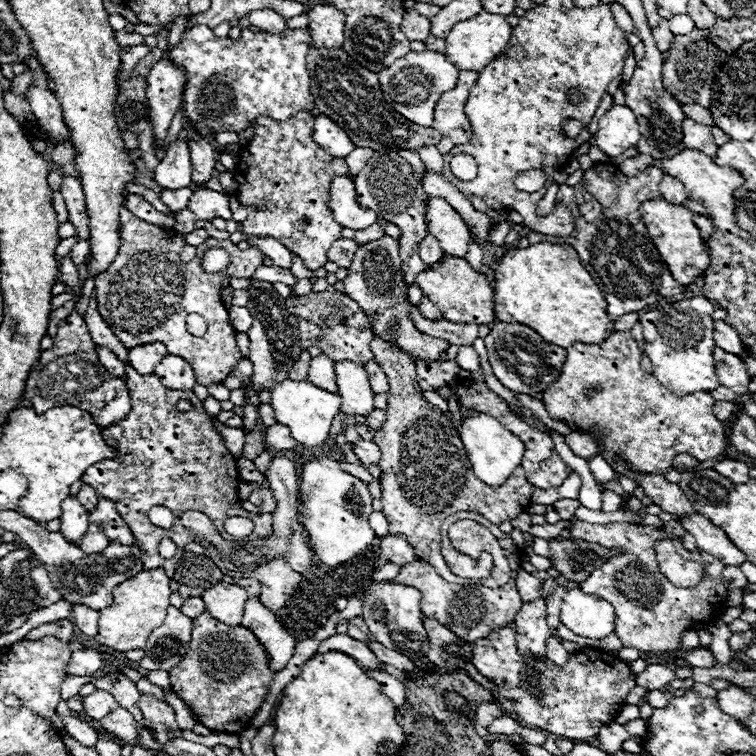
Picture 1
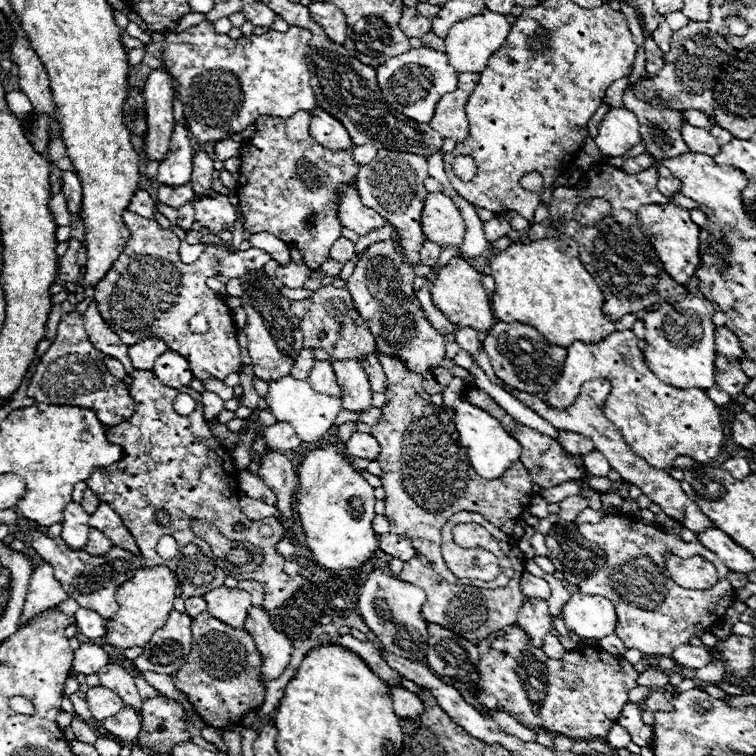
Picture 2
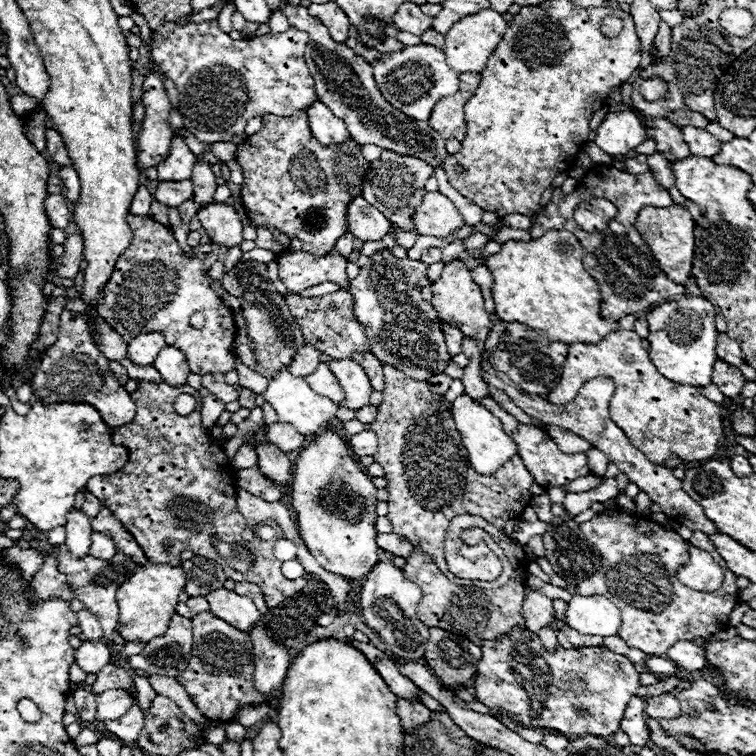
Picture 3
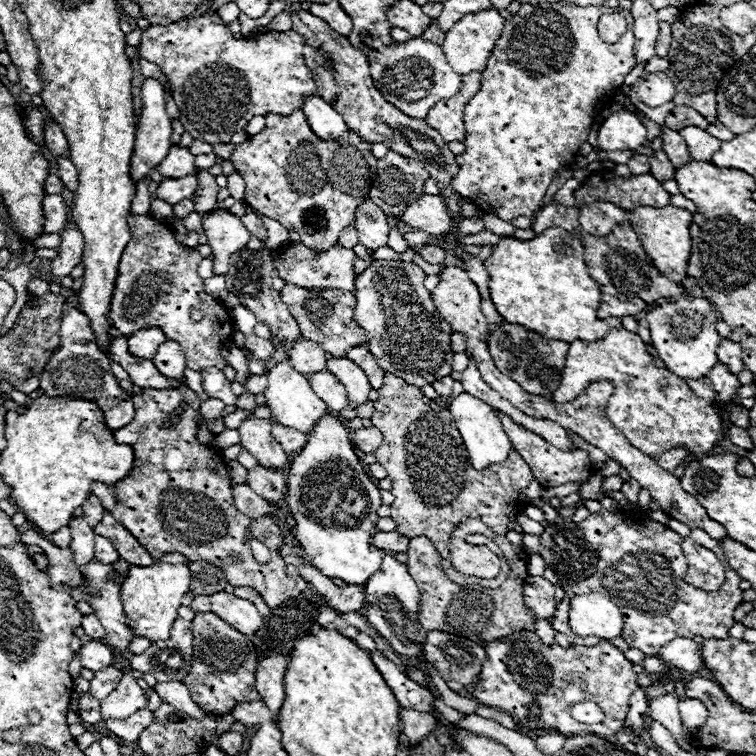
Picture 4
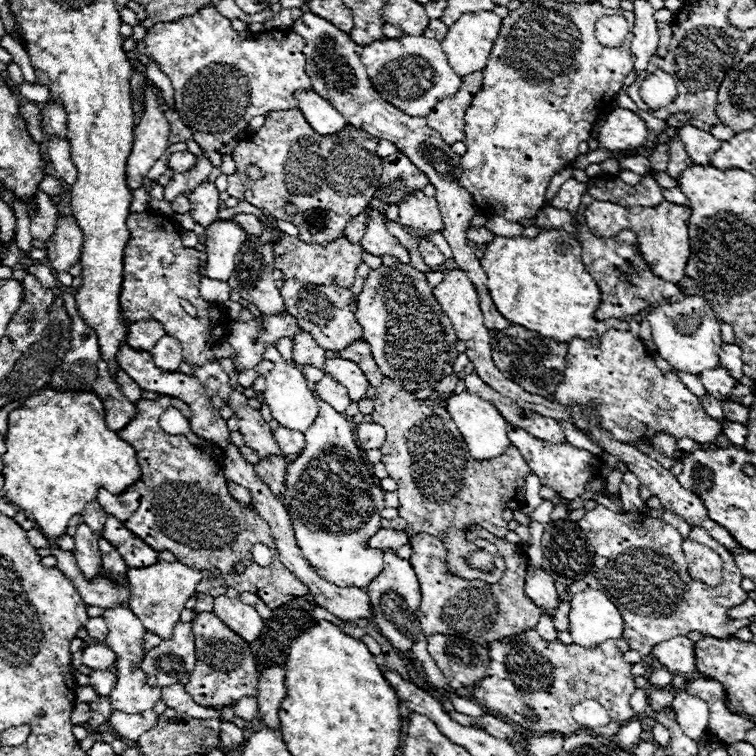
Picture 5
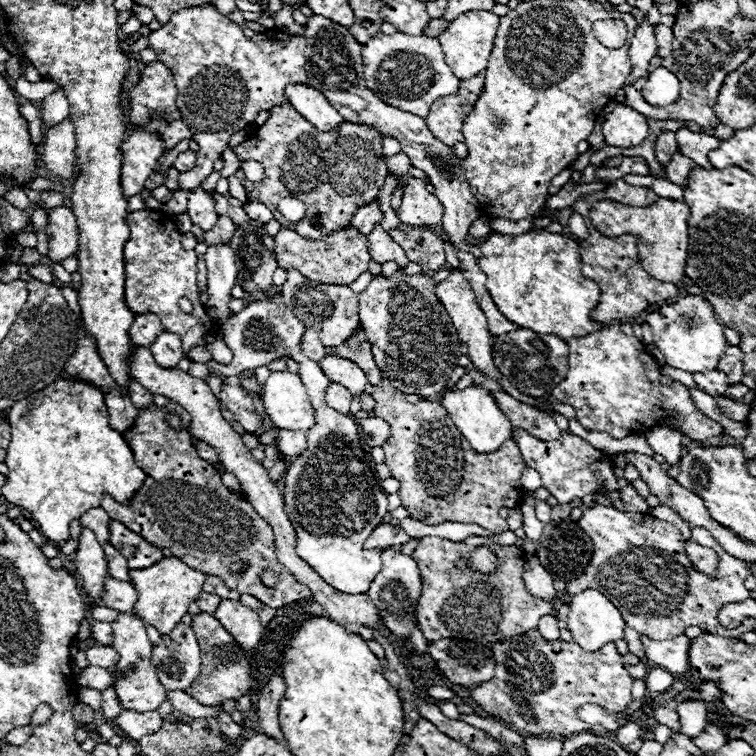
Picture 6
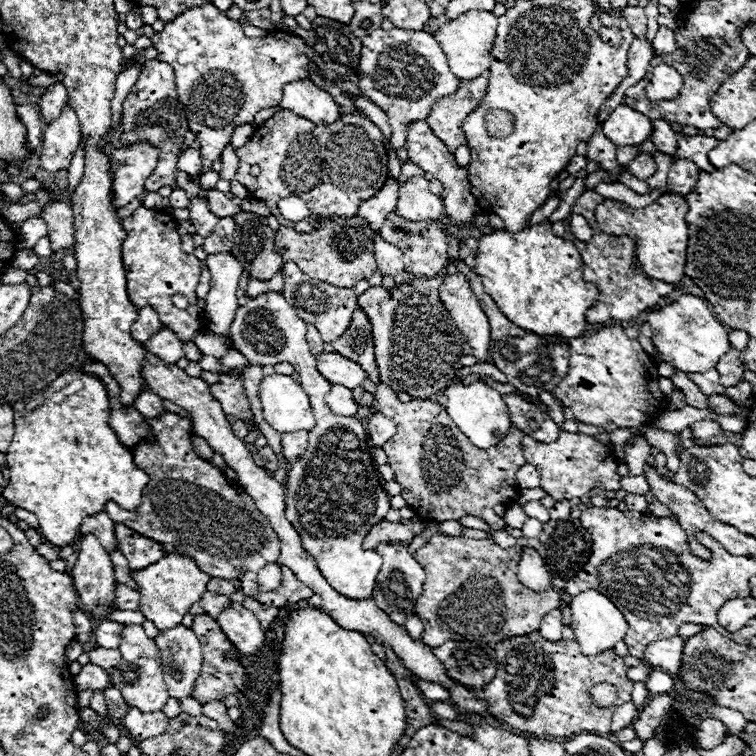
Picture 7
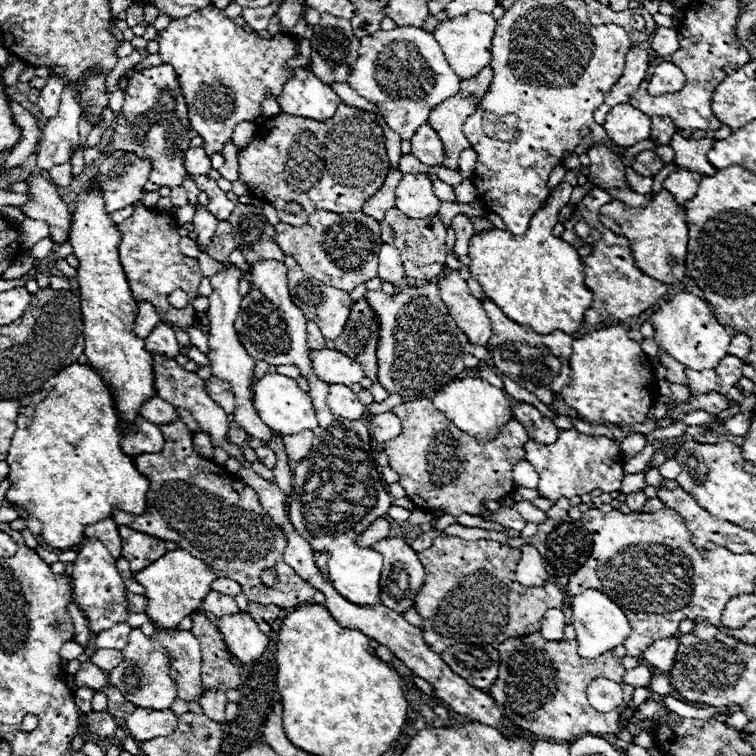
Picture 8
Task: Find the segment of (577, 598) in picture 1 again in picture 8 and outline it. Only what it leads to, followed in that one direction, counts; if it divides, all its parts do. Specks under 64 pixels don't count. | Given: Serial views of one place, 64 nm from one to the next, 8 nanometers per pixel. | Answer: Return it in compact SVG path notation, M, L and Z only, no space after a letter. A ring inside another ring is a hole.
M594 588L574 596L570 608L572 608L572 626L576 630L576 640L578 640L578 654L584 658L596 658L602 652L614 650L630 634L630 622L626 614L606 594Z

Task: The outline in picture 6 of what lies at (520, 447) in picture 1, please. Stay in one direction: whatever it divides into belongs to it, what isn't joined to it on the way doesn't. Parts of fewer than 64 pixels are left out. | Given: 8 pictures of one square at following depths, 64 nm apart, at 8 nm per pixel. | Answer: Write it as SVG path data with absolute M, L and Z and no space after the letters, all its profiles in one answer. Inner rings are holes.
M468 386L466 390L444 390L442 406L448 410L448 416L454 420L456 428L466 436L474 452L496 452L512 436L512 424L482 386Z

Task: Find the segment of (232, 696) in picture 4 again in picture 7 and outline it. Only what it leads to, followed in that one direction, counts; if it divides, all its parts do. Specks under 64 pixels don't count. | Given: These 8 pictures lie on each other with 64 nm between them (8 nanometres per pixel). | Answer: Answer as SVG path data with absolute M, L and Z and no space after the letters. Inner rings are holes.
M208 614L194 616L192 630L198 636L198 640L202 644L202 652L204 652L204 664L202 664L198 680L194 682L192 696L200 704L206 704L206 702L214 702L214 700L222 702L228 694L242 692L242 688L246 684L246 670L240 664L240 652L234 650L234 644L230 644L228 636L222 632L222 628L216 624L216 620L212 616L208 616Z

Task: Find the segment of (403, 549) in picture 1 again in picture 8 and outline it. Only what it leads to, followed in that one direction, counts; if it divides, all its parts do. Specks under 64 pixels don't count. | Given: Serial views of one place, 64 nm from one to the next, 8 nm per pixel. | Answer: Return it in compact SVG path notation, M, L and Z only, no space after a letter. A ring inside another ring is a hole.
M386 518L376 520L374 524L370 524L370 528L368 528L364 534L360 534L360 538L358 538L358 546L366 546L366 548L370 548L374 542L386 538L386 534L390 534L390 522L388 522Z

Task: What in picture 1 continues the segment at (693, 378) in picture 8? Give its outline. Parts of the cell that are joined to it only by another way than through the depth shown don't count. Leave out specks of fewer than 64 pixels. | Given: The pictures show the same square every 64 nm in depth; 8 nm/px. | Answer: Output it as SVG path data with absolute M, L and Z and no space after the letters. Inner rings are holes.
M714 348L714 366L718 372L718 382L736 394L748 394L750 374L740 356L730 352L722 352L722 348Z

